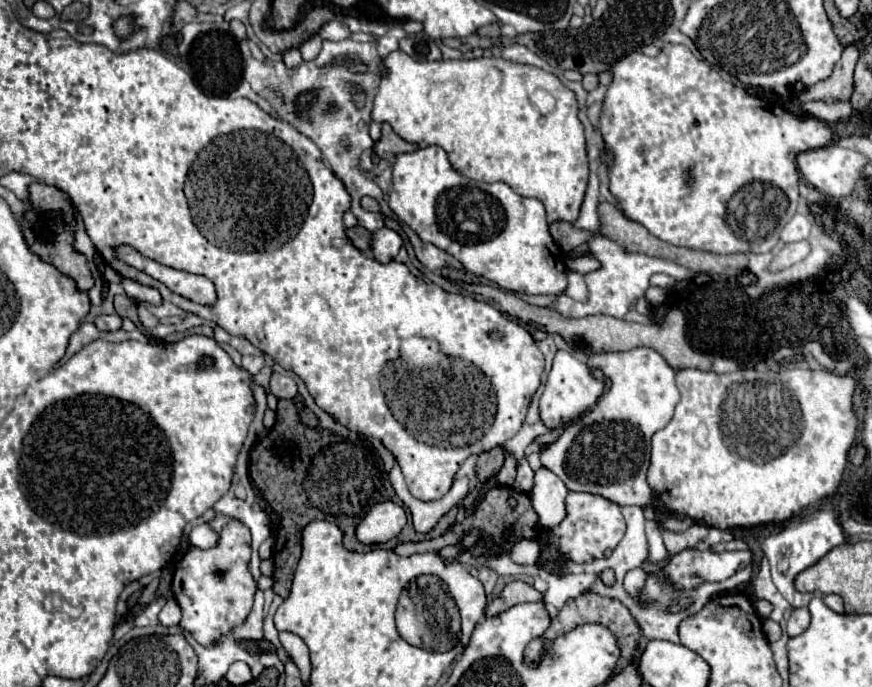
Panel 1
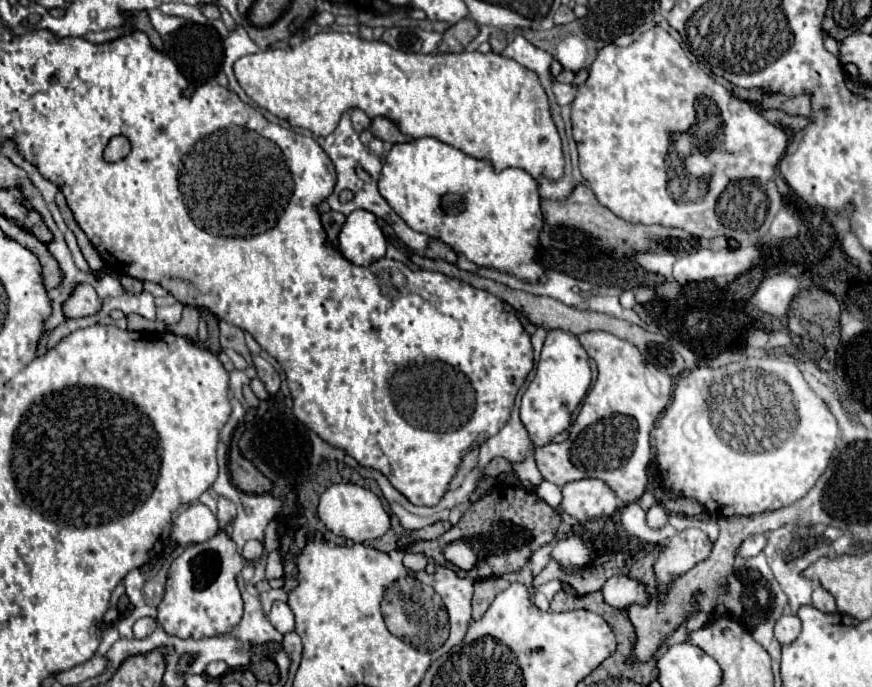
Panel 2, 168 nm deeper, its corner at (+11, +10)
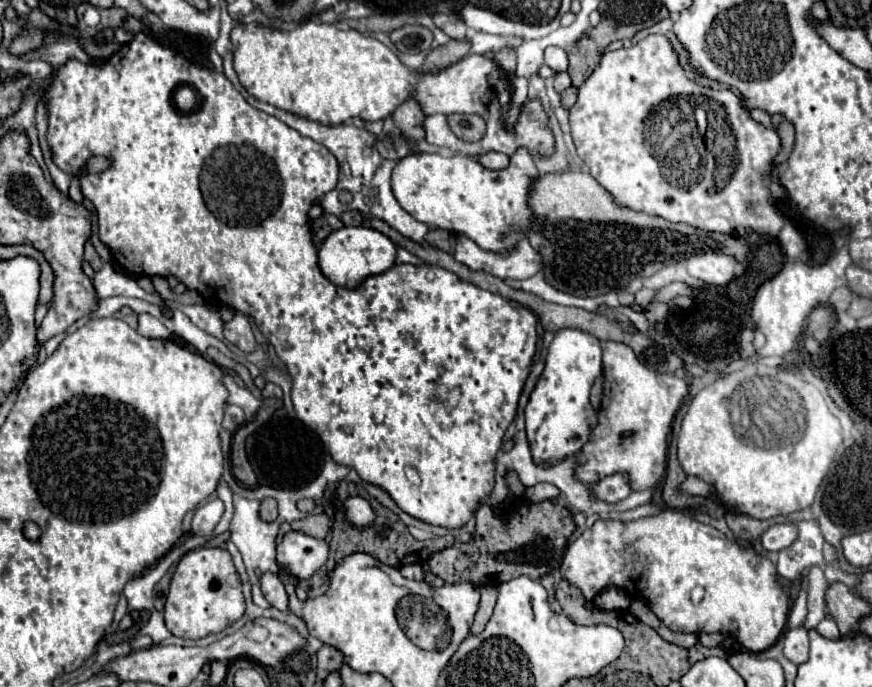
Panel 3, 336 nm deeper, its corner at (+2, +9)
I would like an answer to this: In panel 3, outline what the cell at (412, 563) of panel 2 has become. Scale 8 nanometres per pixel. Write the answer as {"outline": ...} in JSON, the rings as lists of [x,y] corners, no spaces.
{"outline":[[[421,563],[405,565],[405,567],[401,569],[401,573],[403,573],[407,579],[415,579],[415,581],[423,581],[423,579],[425,579],[425,571],[423,571],[423,565],[421,565]]]}

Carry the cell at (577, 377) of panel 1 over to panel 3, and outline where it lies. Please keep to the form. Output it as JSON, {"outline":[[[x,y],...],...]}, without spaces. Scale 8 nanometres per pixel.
{"outline":[[[579,329],[557,331],[549,345],[543,375],[525,407],[527,439],[537,461],[557,461],[581,451],[597,423],[597,415],[589,403],[589,391],[597,375],[601,375],[599,339]]]}

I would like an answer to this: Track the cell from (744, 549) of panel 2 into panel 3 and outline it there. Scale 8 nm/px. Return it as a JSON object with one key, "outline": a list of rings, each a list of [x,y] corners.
{"outline":[[[779,523],[769,527],[763,535],[761,535],[761,545],[765,551],[781,551],[785,547],[789,547],[797,537],[795,525],[793,523]]]}

